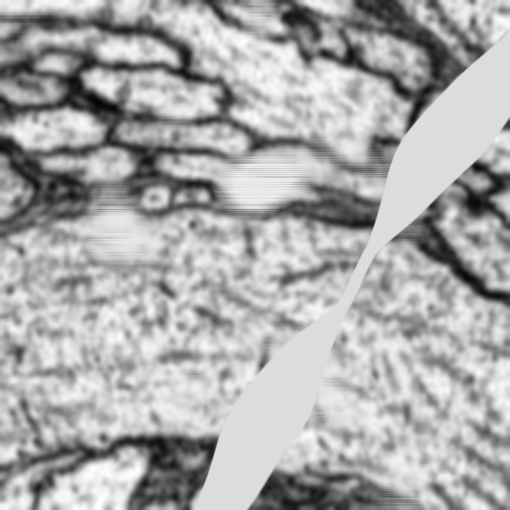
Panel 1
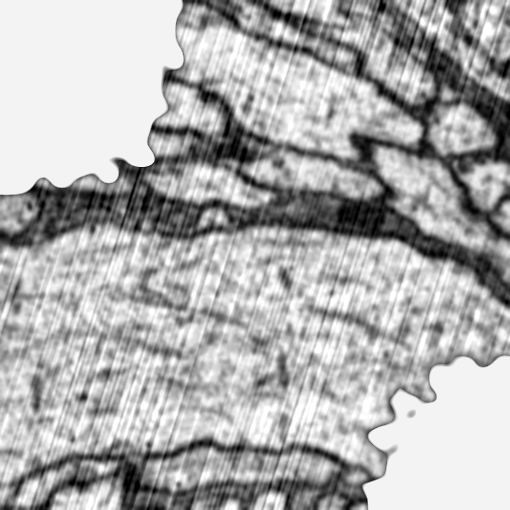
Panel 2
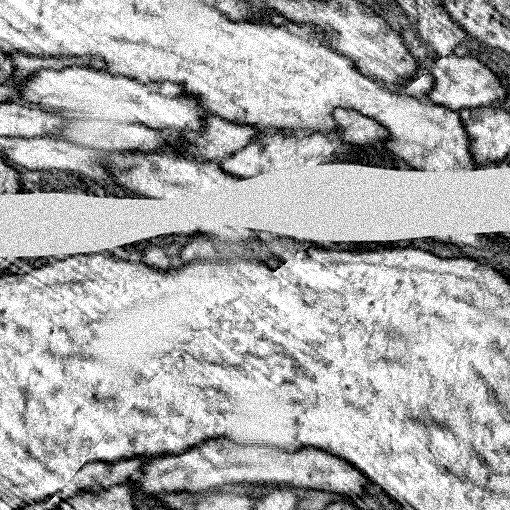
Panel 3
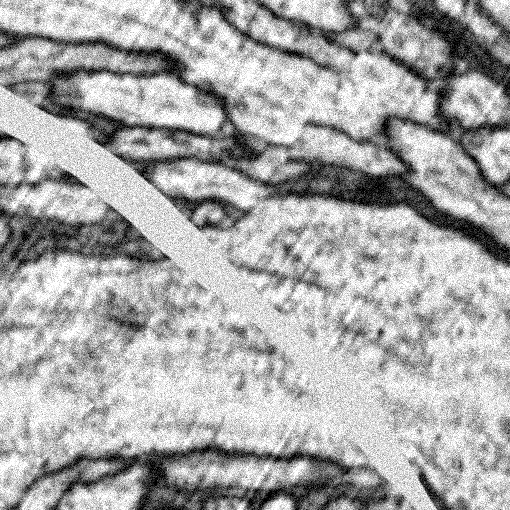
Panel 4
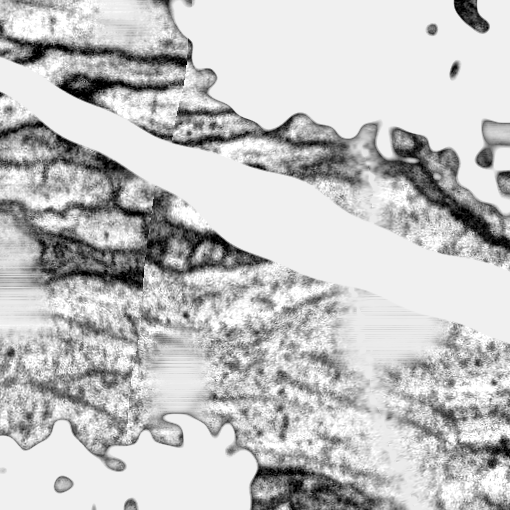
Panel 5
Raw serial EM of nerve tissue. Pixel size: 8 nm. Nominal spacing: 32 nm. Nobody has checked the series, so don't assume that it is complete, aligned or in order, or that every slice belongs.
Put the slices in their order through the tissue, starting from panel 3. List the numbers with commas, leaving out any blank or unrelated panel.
3, 2, 4, 5, 1

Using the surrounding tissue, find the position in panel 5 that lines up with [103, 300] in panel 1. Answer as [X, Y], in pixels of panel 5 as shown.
[118, 371]

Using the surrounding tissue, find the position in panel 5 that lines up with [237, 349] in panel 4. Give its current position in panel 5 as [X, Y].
[243, 381]

